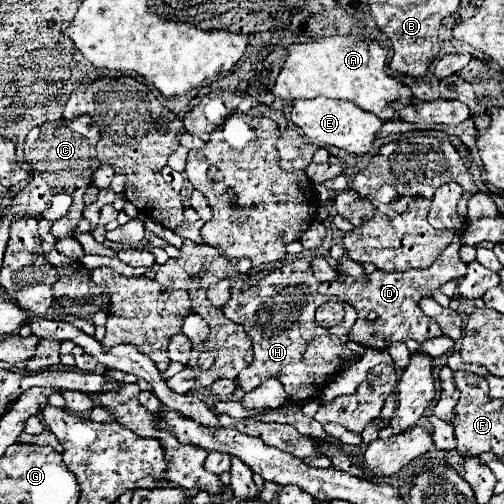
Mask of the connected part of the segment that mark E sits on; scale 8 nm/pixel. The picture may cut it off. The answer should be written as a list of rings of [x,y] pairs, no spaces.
[[[312,98],[312,100],[296,100],[290,120],[308,136],[322,146],[336,146],[350,154],[368,154],[372,150],[374,138],[382,120],[374,114],[360,110],[356,104],[348,100],[330,100],[330,98]]]

